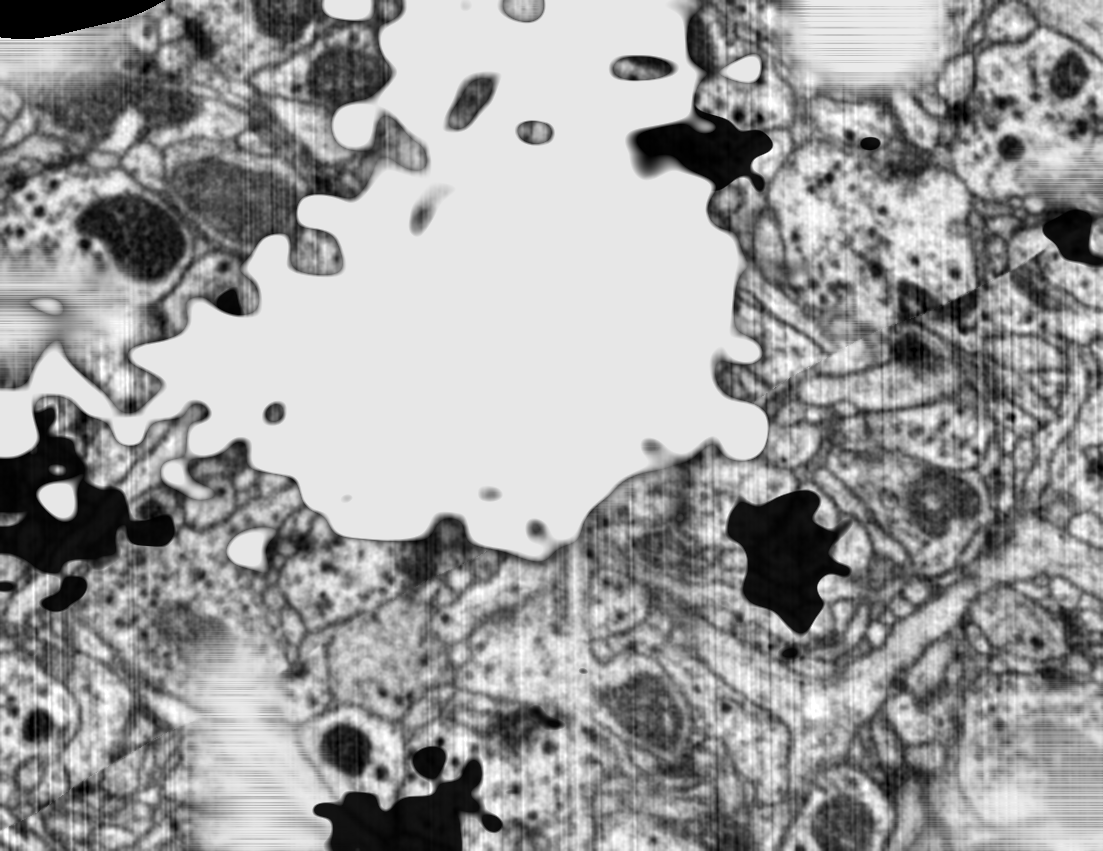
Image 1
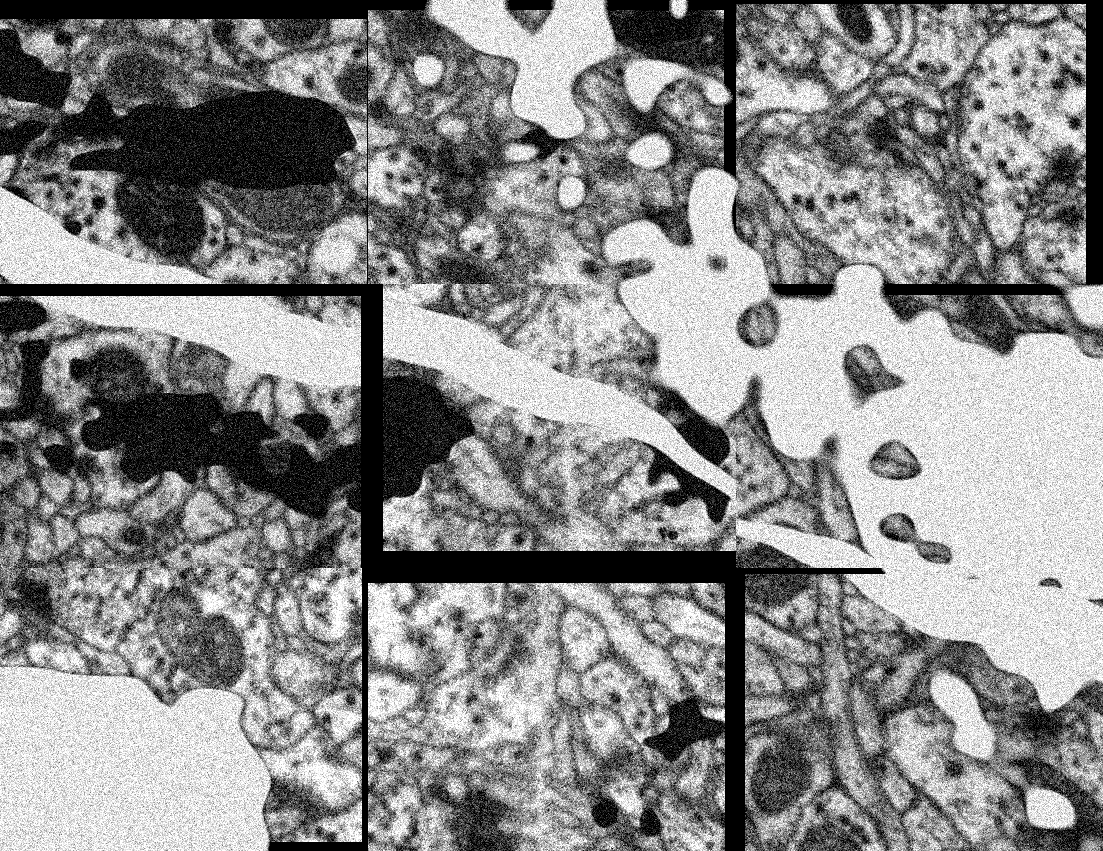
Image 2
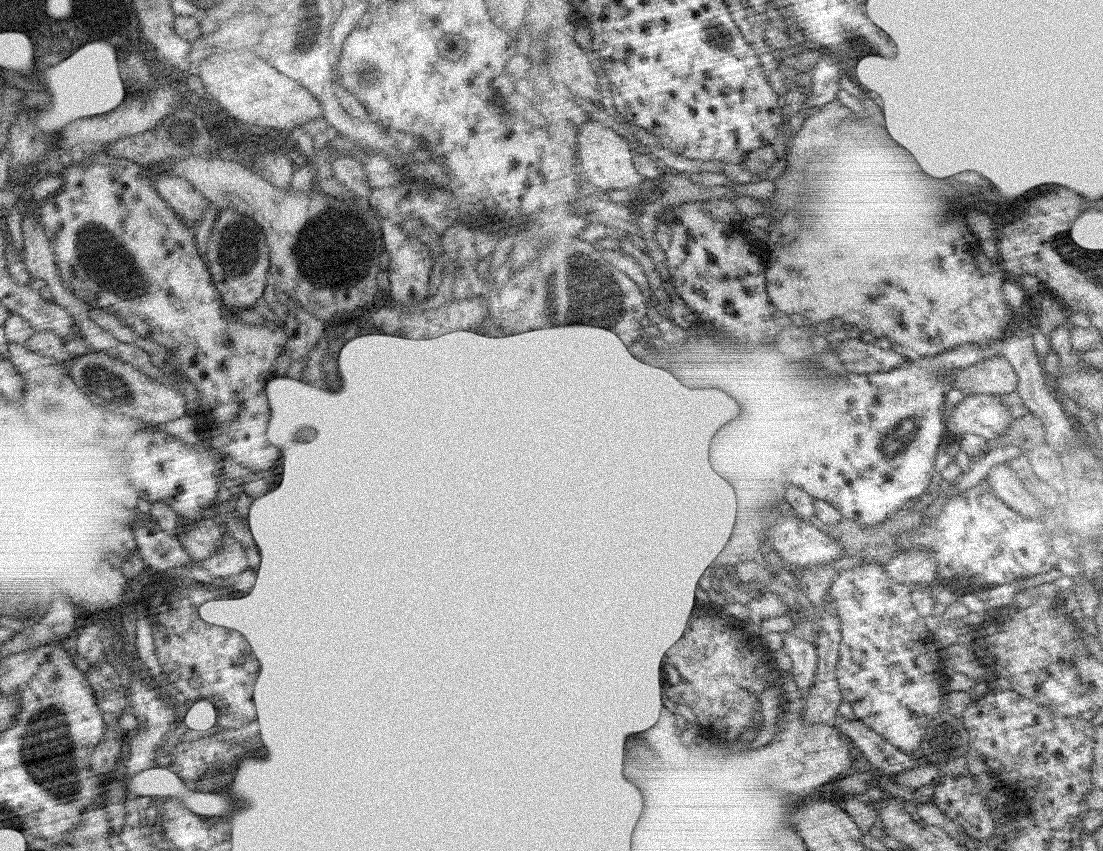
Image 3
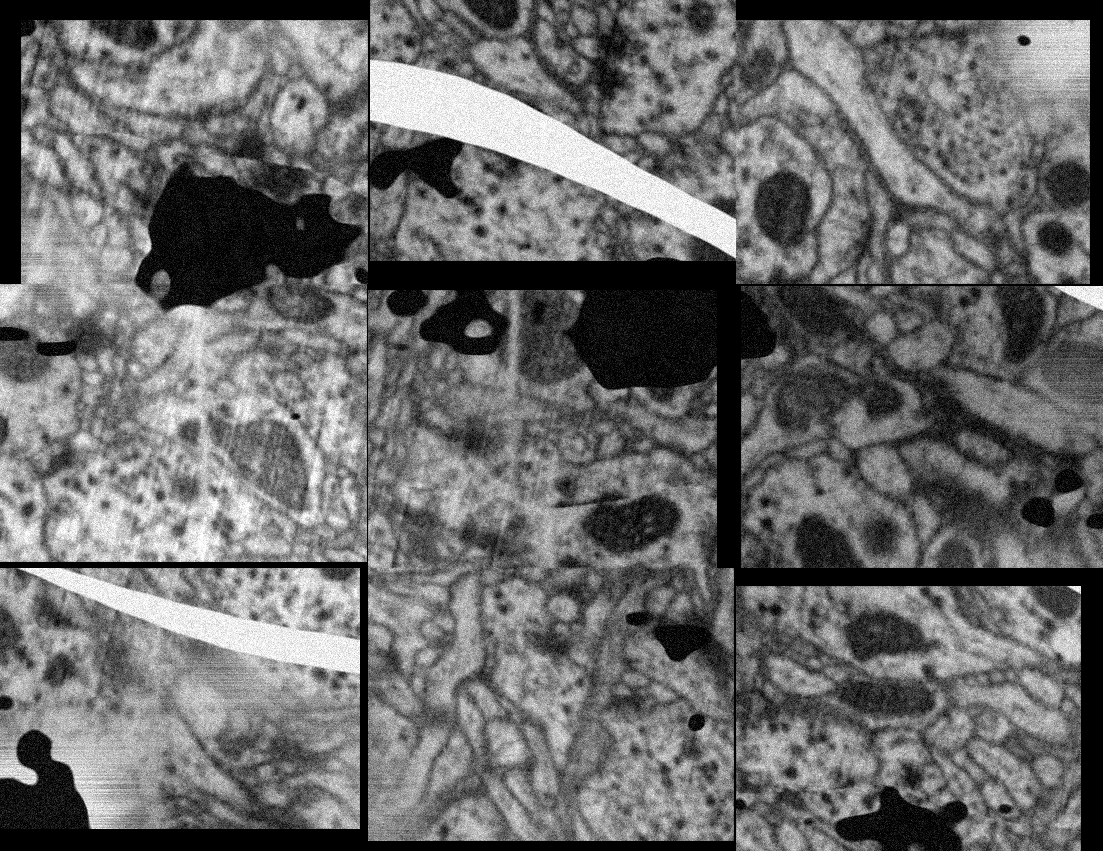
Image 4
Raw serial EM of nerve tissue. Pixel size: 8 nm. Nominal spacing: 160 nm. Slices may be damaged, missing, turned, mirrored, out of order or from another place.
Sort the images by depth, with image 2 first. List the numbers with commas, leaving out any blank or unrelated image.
2, 1, 4, 3

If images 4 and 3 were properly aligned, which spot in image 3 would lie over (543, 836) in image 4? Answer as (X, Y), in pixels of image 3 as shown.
(897, 835)

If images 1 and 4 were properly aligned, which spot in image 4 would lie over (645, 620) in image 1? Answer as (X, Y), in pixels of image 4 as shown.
(269, 365)

